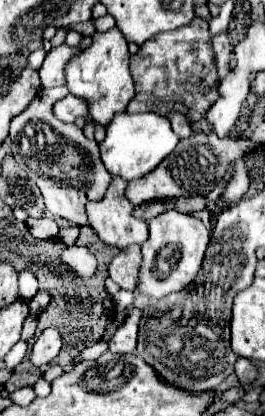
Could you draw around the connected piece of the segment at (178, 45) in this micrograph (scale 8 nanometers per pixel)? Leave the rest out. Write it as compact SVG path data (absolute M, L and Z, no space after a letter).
M195 16L191 24L175 30L175 32L159 33L147 40L137 54L131 56L131 74L135 80L135 96L127 106L127 112L155 112L159 116L167 116L169 112L179 112L189 120L193 132L213 132L213 126L207 122L207 110L219 100L219 76L215 66L215 52L211 48L209 22L205 18Z

